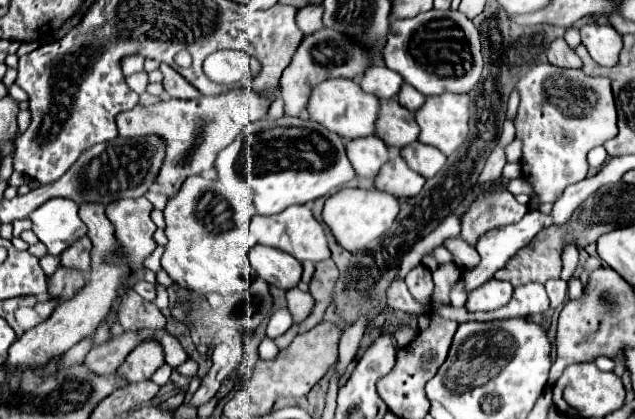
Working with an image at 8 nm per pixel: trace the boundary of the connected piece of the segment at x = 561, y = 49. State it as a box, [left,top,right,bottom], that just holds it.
[547,37,581,67]

